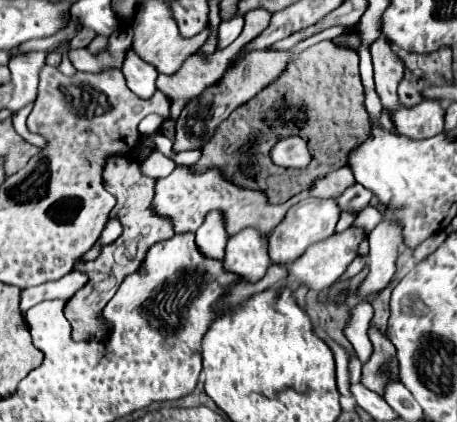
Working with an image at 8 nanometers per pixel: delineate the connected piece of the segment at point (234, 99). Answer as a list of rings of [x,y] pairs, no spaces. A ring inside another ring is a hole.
[[[267,49],[251,51],[251,53],[245,53],[243,57],[239,57],[235,61],[235,65],[225,71],[223,79],[217,85],[207,87],[207,91],[203,91],[197,99],[193,99],[185,105],[185,109],[181,111],[177,125],[175,125],[173,153],[181,153],[187,149],[201,149],[211,139],[217,125],[231,111],[241,107],[249,99],[253,99],[259,91],[263,91],[271,81],[275,81],[283,73],[283,69],[287,67],[287,61],[289,61],[289,51],[267,51]]]

